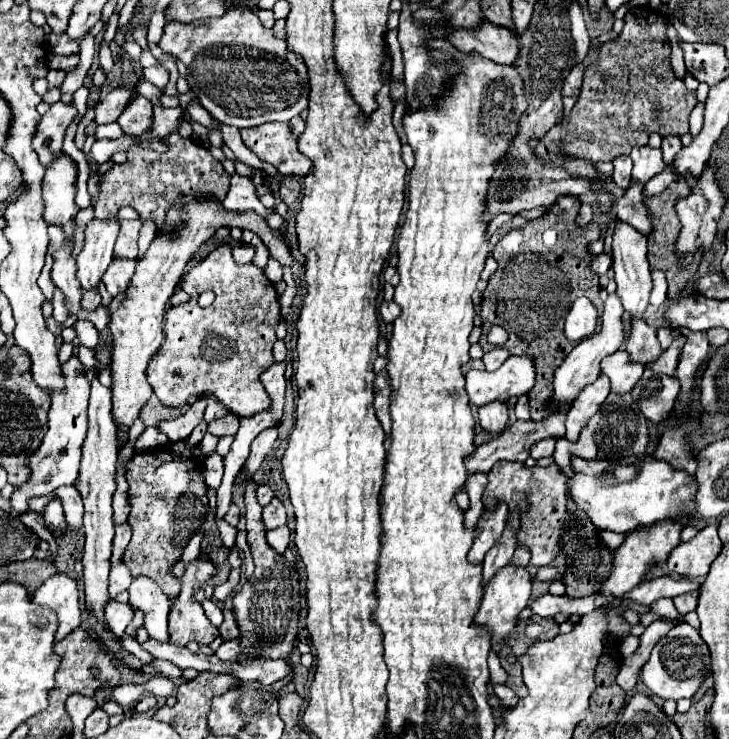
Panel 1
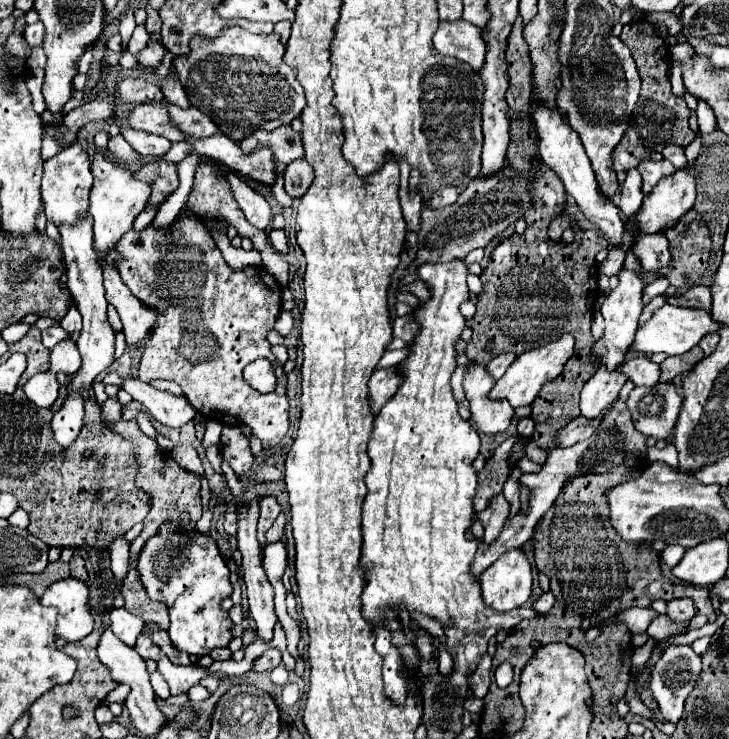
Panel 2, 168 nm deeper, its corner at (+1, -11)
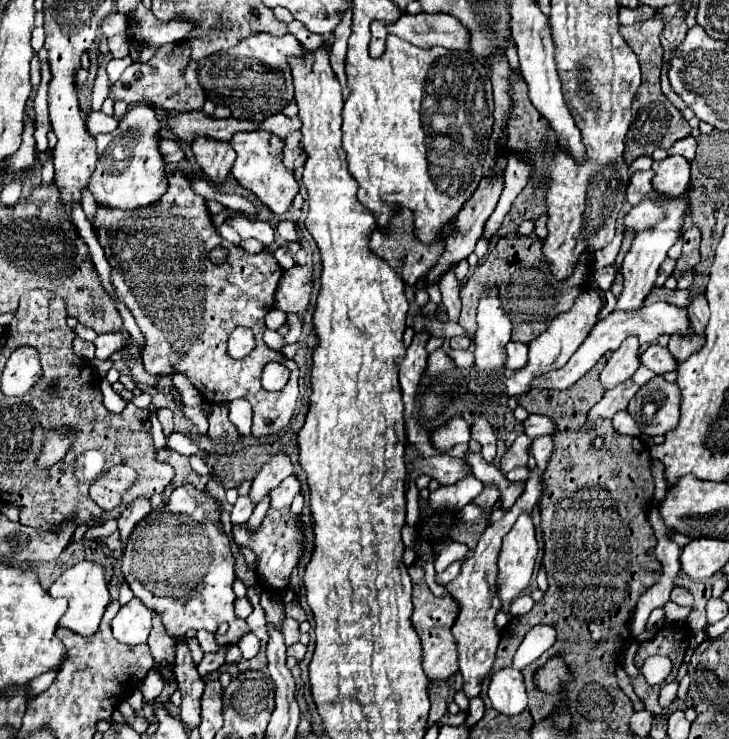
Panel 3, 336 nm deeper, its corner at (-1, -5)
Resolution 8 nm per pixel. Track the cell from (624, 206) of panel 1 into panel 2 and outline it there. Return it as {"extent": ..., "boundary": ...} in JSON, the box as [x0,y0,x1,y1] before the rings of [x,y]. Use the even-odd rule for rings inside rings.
{"extent":[636,234,670,274],"boundary":[[[664,234],[658,236],[638,236],[636,242],[636,254],[642,260],[642,270],[648,274],[660,272],[664,266],[670,264],[670,250],[668,240]]]}

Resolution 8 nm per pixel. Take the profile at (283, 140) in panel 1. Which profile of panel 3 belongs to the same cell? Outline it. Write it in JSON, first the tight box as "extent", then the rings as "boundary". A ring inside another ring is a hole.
{"extent":[260,114,300,140],"boundary":[[[274,114],[274,116],[270,116],[270,118],[266,118],[262,122],[262,128],[260,130],[270,132],[270,134],[280,136],[282,140],[286,140],[292,132],[300,130],[300,120],[298,118],[286,118],[282,114]]]}

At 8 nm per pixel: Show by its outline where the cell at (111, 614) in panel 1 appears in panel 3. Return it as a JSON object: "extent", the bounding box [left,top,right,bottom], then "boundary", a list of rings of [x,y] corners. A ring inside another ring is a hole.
{"extent":[112,598,152,644],"boundary":[[[132,598],[120,608],[112,620],[114,638],[124,644],[142,644],[152,630],[152,610],[148,610],[138,598]]]}

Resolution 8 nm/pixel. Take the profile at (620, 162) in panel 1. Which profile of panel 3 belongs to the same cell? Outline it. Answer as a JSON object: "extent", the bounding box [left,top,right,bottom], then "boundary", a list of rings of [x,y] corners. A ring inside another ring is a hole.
{"extent":[626,170,654,206],"boundary":[[[652,170],[634,172],[634,174],[632,174],[630,184],[628,184],[628,190],[626,190],[626,200],[628,200],[632,206],[636,206],[642,198],[654,194],[654,188],[652,188],[652,182],[650,182],[652,176],[654,176]]]}

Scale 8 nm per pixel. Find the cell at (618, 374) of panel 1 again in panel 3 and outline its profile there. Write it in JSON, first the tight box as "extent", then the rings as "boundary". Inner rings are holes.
{"extent":[640,344,678,374],"boundary":[[[658,344],[648,346],[648,348],[640,354],[640,362],[642,362],[644,366],[648,366],[654,374],[666,374],[666,372],[678,368],[678,364],[676,364],[676,360],[670,356],[668,348],[662,348],[662,346],[658,346]]]}

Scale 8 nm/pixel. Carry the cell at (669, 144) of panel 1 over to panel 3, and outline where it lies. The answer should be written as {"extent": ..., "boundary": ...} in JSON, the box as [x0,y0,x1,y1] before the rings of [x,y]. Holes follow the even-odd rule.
{"extent":[668,136,696,162],"boundary":[[[692,136],[678,140],[678,142],[668,150],[668,154],[680,154],[680,156],[684,156],[688,162],[694,160],[694,152],[696,152],[696,140],[694,140]]]}

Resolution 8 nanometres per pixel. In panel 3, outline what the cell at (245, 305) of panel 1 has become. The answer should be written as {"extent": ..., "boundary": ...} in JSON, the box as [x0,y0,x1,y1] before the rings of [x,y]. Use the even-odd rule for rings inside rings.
{"extent":[94,172,298,438],"boundary":[[[182,172],[168,174],[168,180],[170,180],[170,188],[158,202],[132,212],[98,208],[94,220],[96,236],[112,266],[112,284],[116,286],[120,300],[128,306],[138,328],[146,338],[146,346],[142,352],[142,362],[146,366],[146,372],[158,376],[184,374],[192,382],[192,386],[202,394],[202,398],[210,404],[226,404],[236,398],[244,398],[252,404],[254,410],[254,436],[262,438],[262,436],[278,434],[288,426],[288,422],[296,412],[298,366],[294,364],[294,360],[288,360],[284,354],[270,350],[264,344],[262,336],[266,332],[264,316],[274,306],[276,288],[284,270],[278,266],[272,254],[266,252],[248,254],[246,250],[228,244],[212,226],[212,216],[210,212],[206,212],[204,198],[190,188],[188,178]],[[218,246],[230,252],[224,264],[208,262],[208,254]],[[236,326],[250,328],[256,338],[256,348],[240,360],[234,360],[226,350],[228,336]],[[270,360],[282,362],[290,370],[290,382],[280,392],[266,392],[260,386],[262,366]]]}

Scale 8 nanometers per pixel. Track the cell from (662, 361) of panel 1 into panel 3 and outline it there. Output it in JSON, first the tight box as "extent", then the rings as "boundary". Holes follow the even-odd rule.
{"extent":[668,330,704,364],"boundary":[[[690,330],[690,332],[686,334],[686,338],[680,338],[680,336],[670,338],[668,350],[670,350],[670,354],[674,356],[674,360],[676,360],[678,364],[682,364],[682,362],[684,362],[690,354],[694,354],[702,344],[704,344],[704,338],[698,336],[698,334],[692,334],[692,330]]]}

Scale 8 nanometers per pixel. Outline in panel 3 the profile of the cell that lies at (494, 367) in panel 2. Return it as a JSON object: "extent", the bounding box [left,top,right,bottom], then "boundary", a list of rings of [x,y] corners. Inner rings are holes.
{"extent":[506,342,528,370],"boundary":[[[508,342],[506,344],[506,354],[508,354],[506,368],[508,370],[518,370],[518,368],[522,368],[526,364],[528,346],[526,344],[520,344],[520,342]]]}

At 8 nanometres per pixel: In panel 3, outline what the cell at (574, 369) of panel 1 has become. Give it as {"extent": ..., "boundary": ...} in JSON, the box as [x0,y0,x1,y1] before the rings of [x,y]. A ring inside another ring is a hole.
{"extent":[616,198,688,310],"boundary":[[[670,198],[670,200],[664,200],[662,204],[666,208],[666,218],[662,222],[658,222],[654,228],[636,234],[636,238],[632,240],[630,250],[624,256],[624,262],[622,262],[624,288],[622,288],[620,296],[616,298],[616,310],[638,310],[638,308],[642,308],[644,298],[654,288],[654,282],[656,282],[656,276],[658,276],[658,268],[666,260],[666,252],[678,240],[678,234],[682,232],[684,216],[688,214],[688,204],[684,200],[680,200],[680,198]]]}

